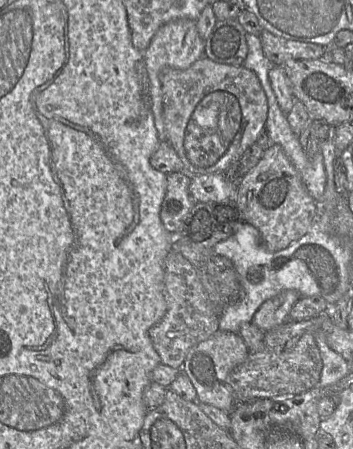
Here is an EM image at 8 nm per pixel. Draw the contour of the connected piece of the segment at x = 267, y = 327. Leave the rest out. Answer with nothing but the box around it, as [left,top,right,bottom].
[252,290,301,332]

